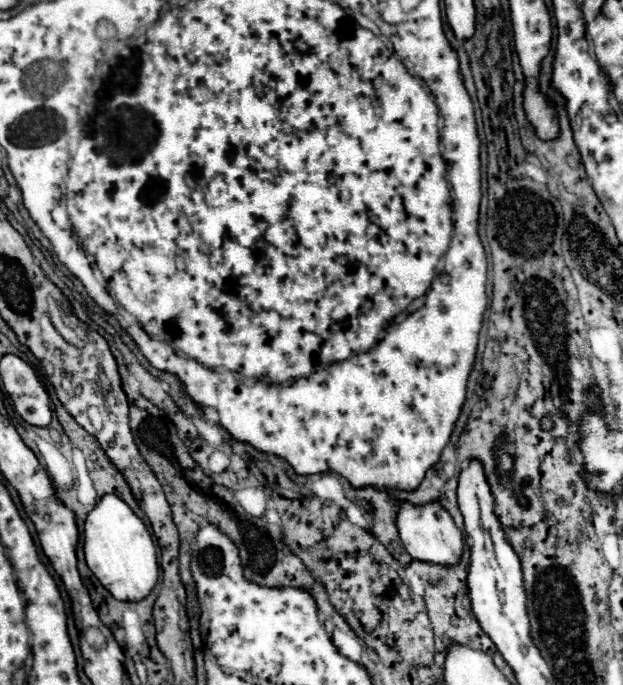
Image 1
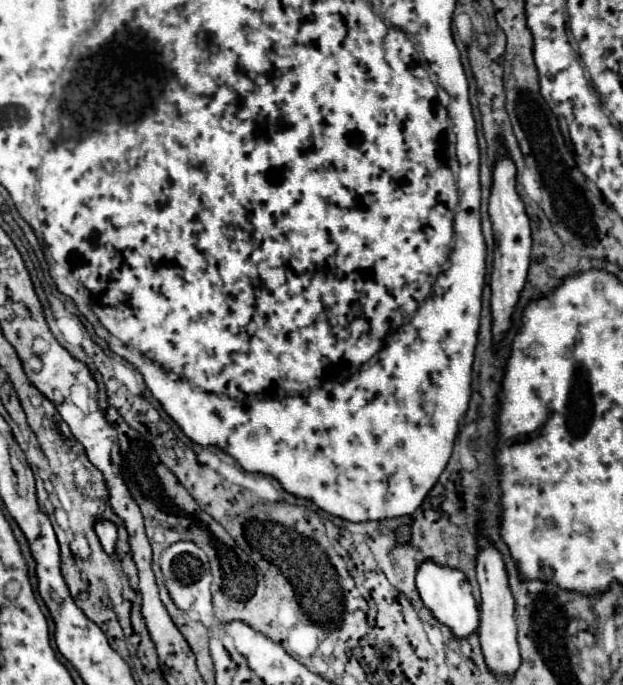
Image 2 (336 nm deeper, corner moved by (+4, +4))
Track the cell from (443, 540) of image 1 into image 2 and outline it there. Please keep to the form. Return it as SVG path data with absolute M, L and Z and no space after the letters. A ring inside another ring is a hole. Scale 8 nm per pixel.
M428 560L418 570L416 588L420 592L420 598L422 598L424 606L432 612L432 616L440 624L448 626L456 638L468 638L470 634L474 634L478 630L480 612L476 608L476 600L472 596L472 590L470 590L470 584L468 584L464 572L452 570L452 568L440 568L438 564L432 564Z

